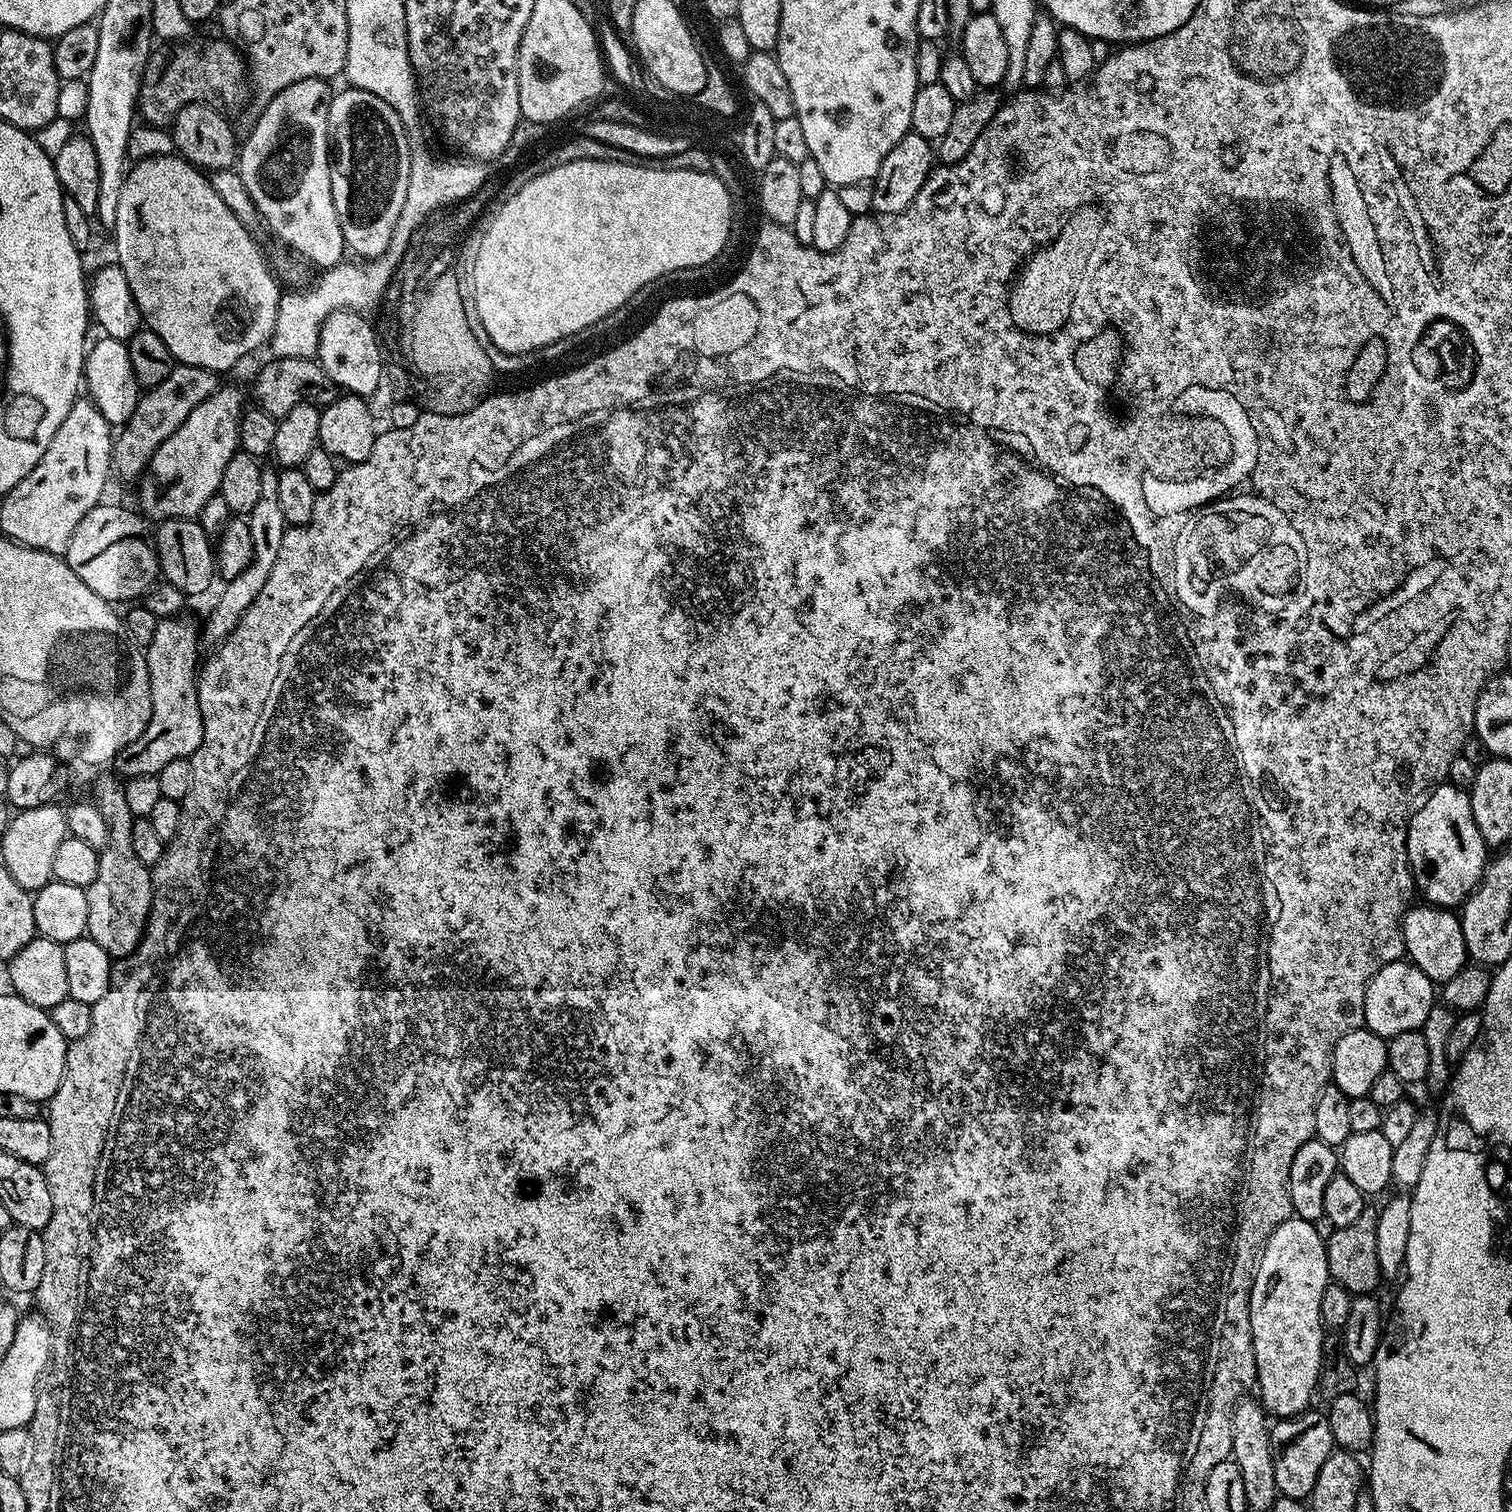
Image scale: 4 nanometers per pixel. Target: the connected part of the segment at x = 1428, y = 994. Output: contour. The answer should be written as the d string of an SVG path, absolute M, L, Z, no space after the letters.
M1407 959L1395 960L1378 970L1368 984L1364 999L1364 1023L1368 1031L1385 1038L1420 1030L1434 1005L1434 985L1418 966Z

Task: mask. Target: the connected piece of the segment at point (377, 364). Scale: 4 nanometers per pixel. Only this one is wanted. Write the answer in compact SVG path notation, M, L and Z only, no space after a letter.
M341 310L331 312L326 318L326 322L320 328L320 341L315 359L322 366L322 370L328 376L329 380L336 385L337 389L353 396L363 396L372 398L372 395L380 388L382 377L385 375L383 358L380 357L380 342L377 340L377 329L373 321L368 321L367 315L361 314L356 310Z

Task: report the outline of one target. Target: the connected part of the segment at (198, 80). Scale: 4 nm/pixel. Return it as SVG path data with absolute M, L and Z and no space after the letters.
M195 38L185 39L171 45L169 52L160 53L153 51L148 57L148 65L144 71L144 77L140 82L140 96L138 99L138 112L149 125L168 126L178 114L178 110L184 104L206 103L212 108L229 110L236 104L240 91L246 88L246 61L238 51L236 45L229 44L223 38L208 40L205 44L199 44Z

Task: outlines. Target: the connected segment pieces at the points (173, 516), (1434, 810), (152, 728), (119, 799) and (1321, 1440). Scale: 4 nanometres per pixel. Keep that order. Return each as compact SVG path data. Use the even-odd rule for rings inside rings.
M217 388L206 402L190 410L190 418L186 418L186 422L158 446L138 481L139 507L149 517L160 516L161 521L196 518L211 496L219 493L222 470L226 470L226 462L230 462L240 448L240 403L243 400L243 394L236 388Z
M1441 782L1423 797L1422 803L1411 813L1408 821L1408 864L1412 868L1412 883L1425 901L1438 908L1456 910L1467 900L1484 877L1484 866L1490 859L1490 849L1485 844L1474 822L1471 795L1463 788Z
M184 619L160 620L154 630L154 638L150 638L146 646L152 713L146 730L142 730L142 734L138 734L138 738L127 744L115 758L114 768L121 777L155 776L166 762L189 759L198 746L202 746L204 723L196 693L202 636L197 625L195 628Z
M102 776L96 782L94 803L108 827L108 841L100 852L98 878L86 889L86 934L98 942L108 956L127 958L140 945L152 912L152 874L149 865L138 862L138 854L134 854L130 834L134 817L126 802L124 784L112 776Z
M1305 1410L1298 1416L1277 1419L1270 1428L1274 1478L1278 1482L1281 1497L1290 1500L1304 1502L1311 1497L1318 1470L1322 1470L1322 1462L1326 1462L1326 1458L1334 1450L1327 1415L1320 1413L1319 1416L1312 1411Z

